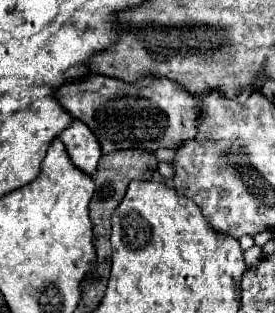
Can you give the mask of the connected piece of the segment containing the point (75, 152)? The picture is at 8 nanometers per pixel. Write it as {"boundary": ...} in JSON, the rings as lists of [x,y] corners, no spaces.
{"boundary":[[[73,121],[61,135],[59,139],[63,141],[73,165],[81,169],[83,173],[91,175],[97,169],[97,161],[101,157],[101,145],[97,137],[83,125],[83,121]]]}

